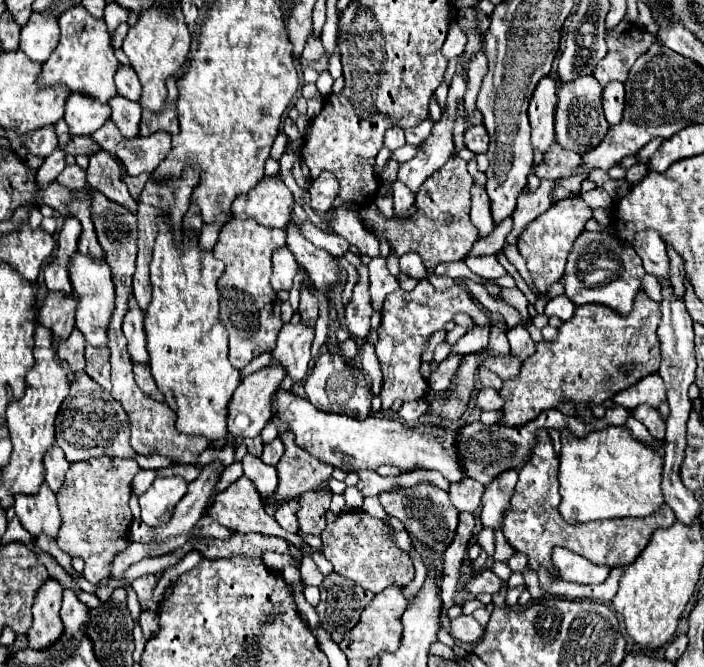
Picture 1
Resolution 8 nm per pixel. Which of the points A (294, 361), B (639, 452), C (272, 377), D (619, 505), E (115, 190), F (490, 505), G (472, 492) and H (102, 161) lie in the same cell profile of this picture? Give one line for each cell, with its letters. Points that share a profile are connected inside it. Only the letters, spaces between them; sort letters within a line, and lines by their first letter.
A
B D
C
E H
F
G

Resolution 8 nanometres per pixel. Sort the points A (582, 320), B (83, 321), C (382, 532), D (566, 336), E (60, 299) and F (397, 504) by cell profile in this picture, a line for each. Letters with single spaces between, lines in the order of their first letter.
A D
B
C
E
F

